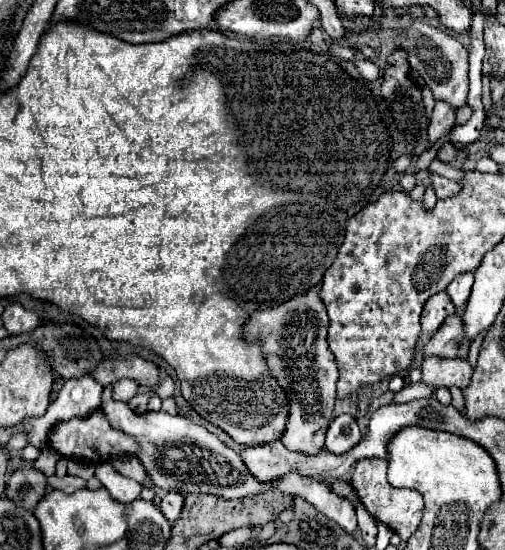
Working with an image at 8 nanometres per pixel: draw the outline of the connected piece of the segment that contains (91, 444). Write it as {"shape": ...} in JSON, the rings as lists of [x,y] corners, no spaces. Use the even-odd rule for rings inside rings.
{"shape":[[[96,410],[84,418],[72,418],[66,422],[58,422],[48,436],[48,444],[62,456],[80,456],[90,462],[104,462],[116,454],[138,454],[138,450],[140,450],[132,436],[128,436],[120,430],[114,430],[110,426],[108,418],[104,416],[102,410]]]}

